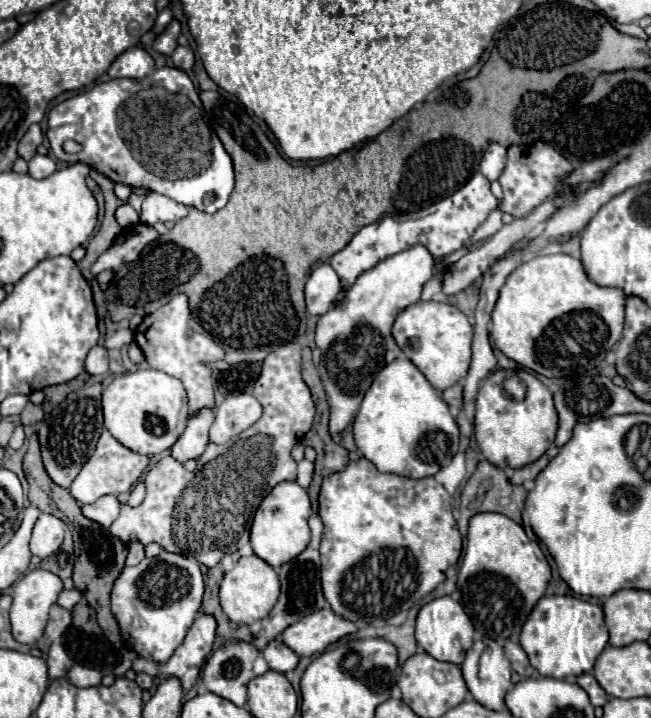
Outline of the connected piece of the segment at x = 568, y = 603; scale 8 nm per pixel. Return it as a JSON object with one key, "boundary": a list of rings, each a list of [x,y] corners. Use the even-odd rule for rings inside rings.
{"boundary":[[[544,596],[542,600],[538,600],[528,620],[524,622],[520,634],[520,646],[528,654],[530,664],[542,676],[550,676],[550,678],[568,678],[568,676],[580,676],[584,672],[592,672],[594,660],[606,648],[606,644],[608,644],[608,628],[604,624],[602,608],[598,604],[590,604],[574,596]]]}

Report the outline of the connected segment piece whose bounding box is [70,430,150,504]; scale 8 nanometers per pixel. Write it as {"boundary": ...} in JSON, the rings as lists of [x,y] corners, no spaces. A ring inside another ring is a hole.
{"boundary":[[[104,430],[102,438],[98,440],[94,456],[84,464],[84,468],[80,470],[80,474],[72,482],[70,492],[74,494],[74,498],[80,504],[92,504],[106,494],[128,492],[138,482],[138,478],[144,472],[144,468],[148,466],[148,462],[150,462],[150,456],[142,456],[142,454],[136,454],[136,452],[128,450],[114,436],[110,436],[108,430]]]}

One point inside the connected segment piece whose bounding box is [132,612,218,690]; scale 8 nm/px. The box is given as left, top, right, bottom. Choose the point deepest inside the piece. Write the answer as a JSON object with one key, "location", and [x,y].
{"location":[186,662]}

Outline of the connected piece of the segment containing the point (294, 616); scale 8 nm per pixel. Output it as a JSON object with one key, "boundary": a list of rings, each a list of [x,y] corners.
{"boundary":[[[312,512],[312,516],[310,516],[312,540],[310,540],[308,548],[306,548],[300,556],[296,556],[292,562],[288,562],[288,564],[284,564],[282,568],[278,568],[282,592],[280,592],[280,598],[278,598],[274,610],[262,620],[264,632],[262,632],[260,636],[256,636],[256,640],[254,640],[254,646],[256,646],[258,650],[262,650],[270,640],[278,638],[284,628],[288,628],[290,624],[294,624],[294,622],[300,620],[302,616],[312,614],[312,612],[324,608],[326,600],[324,600],[324,594],[322,594],[322,588],[320,588],[320,556],[318,556],[322,528],[324,528],[324,524],[322,524],[322,520],[320,520],[320,514],[318,514],[318,512]]]}

